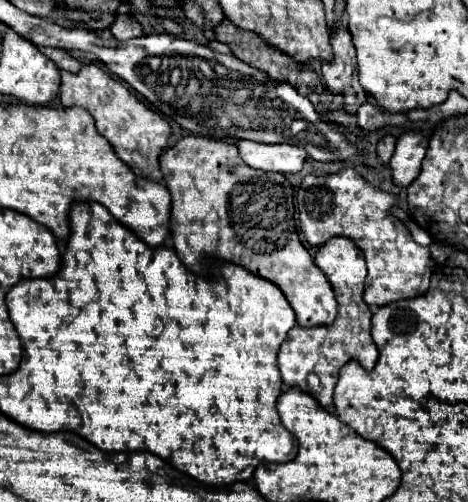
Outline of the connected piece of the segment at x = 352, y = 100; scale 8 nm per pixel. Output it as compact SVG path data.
M336 25L336 29L332 29L330 43L334 49L334 59L322 63L324 83L332 93L344 95L348 113L356 113L368 95L358 83L358 65L352 35L344 25Z

